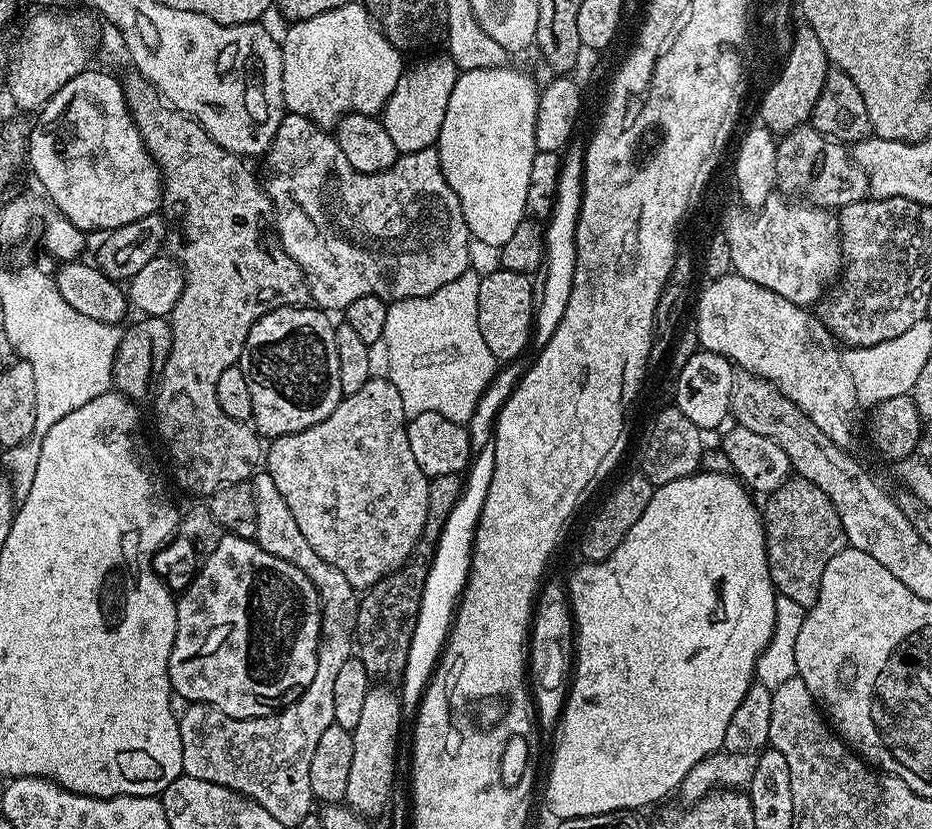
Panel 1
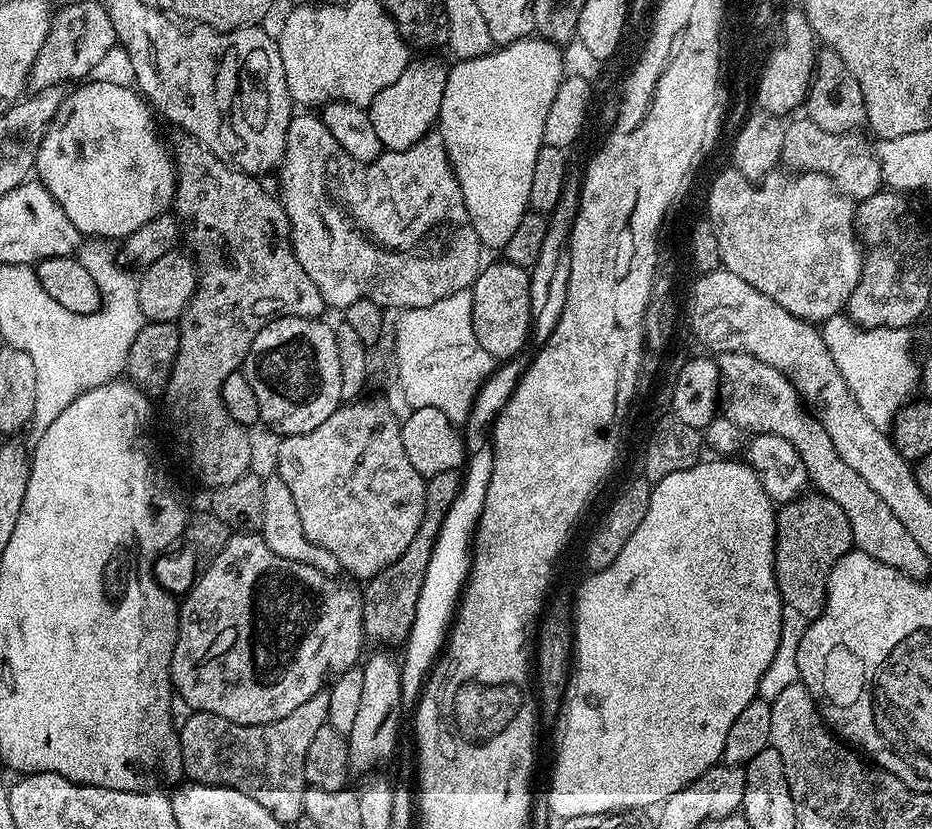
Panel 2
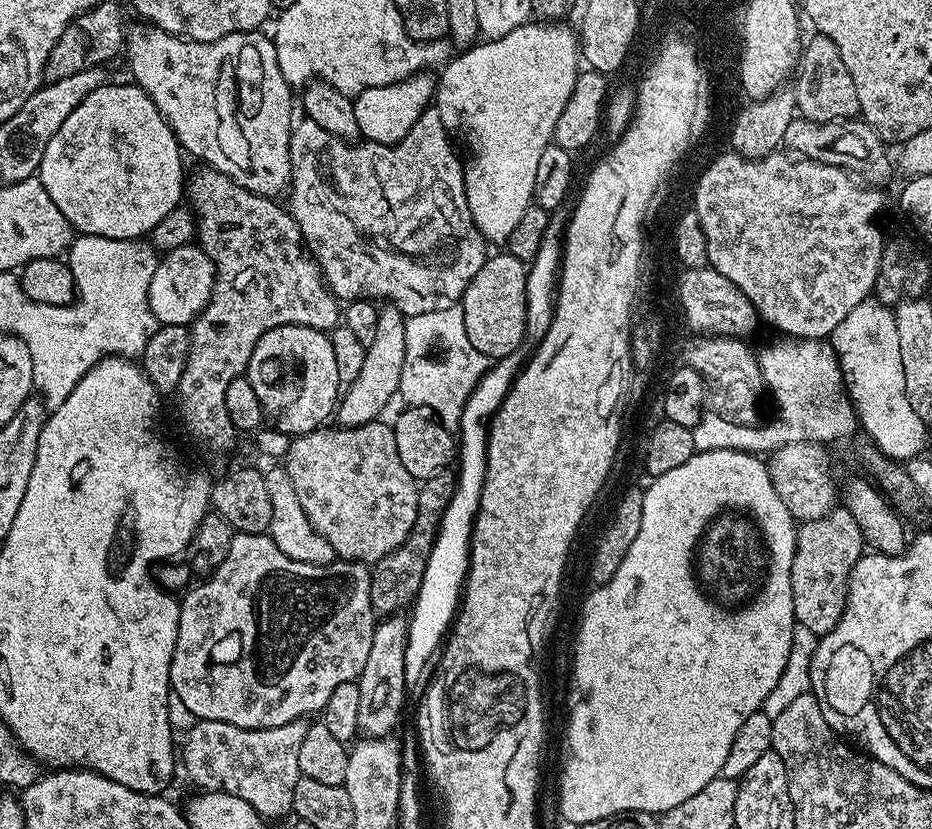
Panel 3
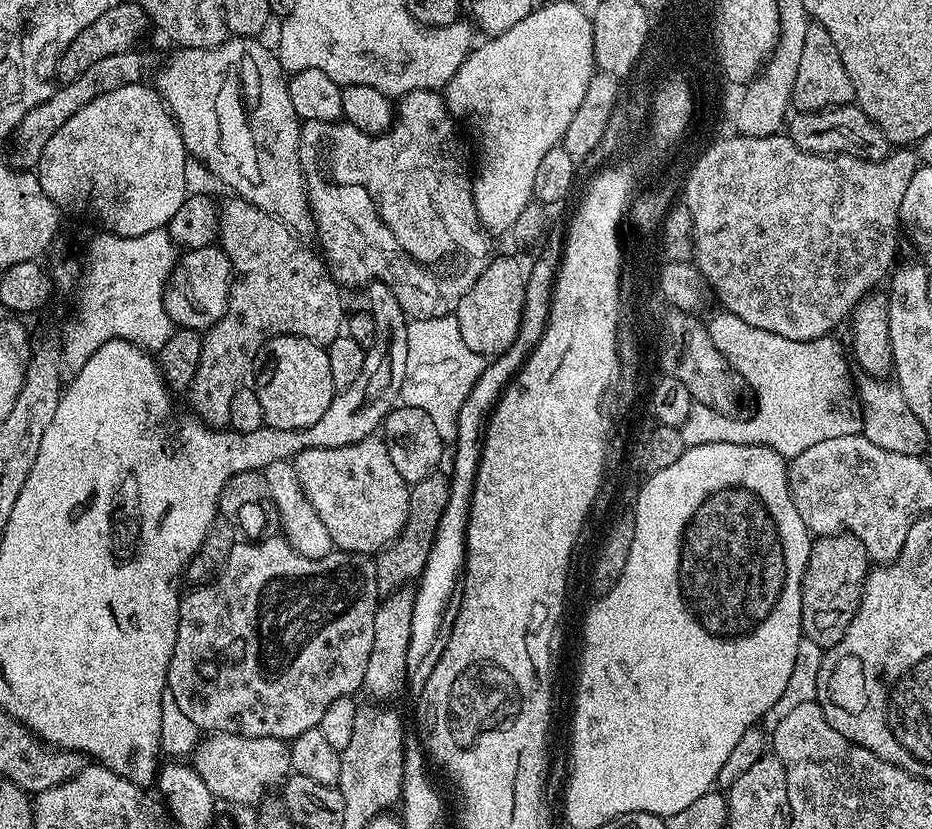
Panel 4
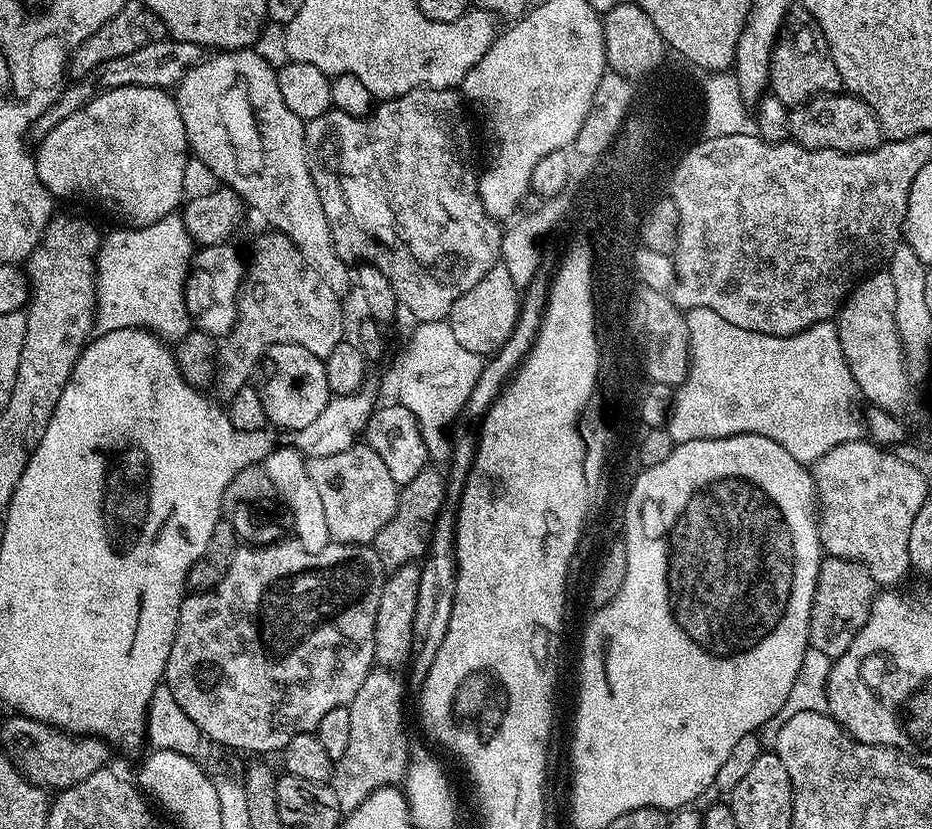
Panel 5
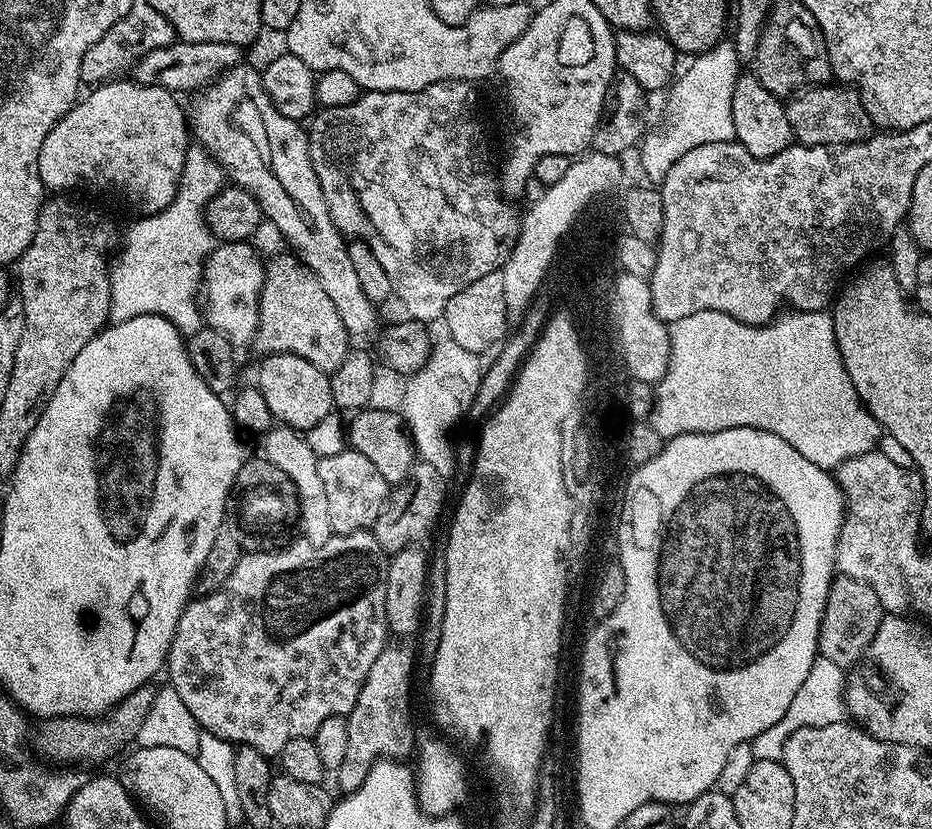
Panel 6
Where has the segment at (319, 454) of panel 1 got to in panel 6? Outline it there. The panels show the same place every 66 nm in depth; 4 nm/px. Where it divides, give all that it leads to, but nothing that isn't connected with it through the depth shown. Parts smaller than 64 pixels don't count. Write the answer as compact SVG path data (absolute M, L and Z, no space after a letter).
M351 450L319 457L318 478L322 478L322 486L326 490L330 526L336 534L371 529L390 495L390 485L386 478L382 478L382 474L378 474L374 462L370 462L366 454L358 454Z

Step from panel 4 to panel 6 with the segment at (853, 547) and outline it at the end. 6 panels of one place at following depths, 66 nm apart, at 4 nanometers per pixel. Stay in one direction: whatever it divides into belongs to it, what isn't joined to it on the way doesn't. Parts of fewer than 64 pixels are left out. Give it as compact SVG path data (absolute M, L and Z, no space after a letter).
M843 574L837 575L830 586L826 610L822 614L818 630L819 655L830 658L830 662L834 662L840 668L851 669L867 653L885 615L878 594L874 594L874 590L870 590L866 582L851 580Z

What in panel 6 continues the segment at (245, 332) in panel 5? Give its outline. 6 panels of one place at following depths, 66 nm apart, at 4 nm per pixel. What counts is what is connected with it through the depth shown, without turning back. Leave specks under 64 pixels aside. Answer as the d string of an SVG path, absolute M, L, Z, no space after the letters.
M294 254L276 256L264 266L264 285L260 291L260 328L256 331L254 348L260 354L289 352L298 354L318 366L318 370L332 373L342 364L350 350L350 337L342 326L334 302L326 295L318 274L310 270Z

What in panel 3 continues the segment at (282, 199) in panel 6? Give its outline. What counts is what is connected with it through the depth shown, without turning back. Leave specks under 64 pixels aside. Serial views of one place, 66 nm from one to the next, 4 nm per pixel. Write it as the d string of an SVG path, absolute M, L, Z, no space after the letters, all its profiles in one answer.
M136 22L136 25L129 27L126 32L126 56L128 52L128 68L132 71L131 79L140 85L141 90L152 99L154 106L164 115L164 121L172 128L172 133L176 135L181 149L189 157L197 156L207 167L213 168L215 172L221 172L230 177L238 186L250 190L259 196L279 197L289 191L292 183L292 167L290 166L290 134L294 123L292 116L292 92L293 89L282 78L282 70L278 70L278 54L275 43L263 36L263 31L235 32L226 34L214 42L202 42L201 40L189 40L183 35L171 36L168 28L157 28L151 22Z

